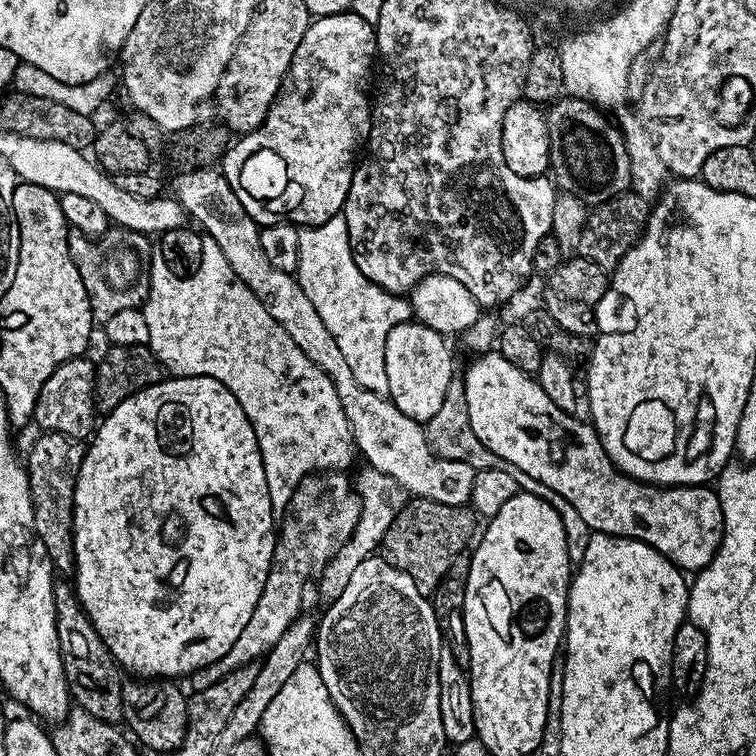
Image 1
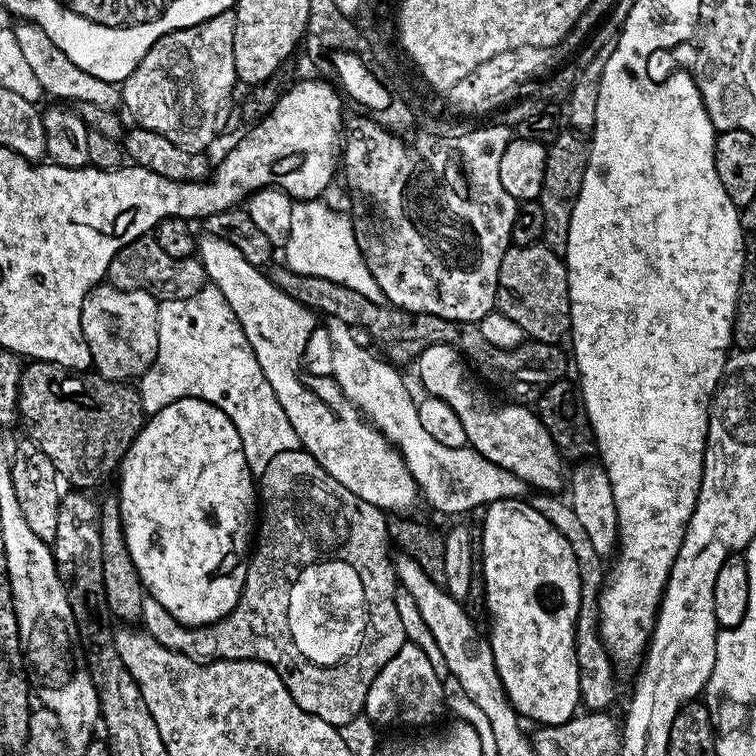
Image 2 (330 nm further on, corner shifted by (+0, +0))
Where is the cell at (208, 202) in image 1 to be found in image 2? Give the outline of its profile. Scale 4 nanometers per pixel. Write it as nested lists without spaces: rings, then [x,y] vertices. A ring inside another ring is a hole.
[[[20,22],[17,25],[14,31],[18,46],[26,57],[26,63],[37,76],[38,86],[42,86],[45,94],[49,97],[57,96],[60,99],[57,101],[60,102],[92,102],[97,106],[115,110],[121,107],[122,92],[117,85],[102,78],[94,78],[94,74],[86,74],[86,70],[74,66],[74,62],[70,62],[70,58],[66,58],[66,54],[62,54],[62,50],[58,50],[58,46],[54,46],[54,42],[50,42],[50,38],[46,38],[46,34],[36,24]]]

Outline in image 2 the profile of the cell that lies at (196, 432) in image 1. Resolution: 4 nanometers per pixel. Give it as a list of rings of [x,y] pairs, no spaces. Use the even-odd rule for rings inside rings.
[[[182,398],[178,402],[170,402],[170,406],[162,406],[162,410],[151,413],[145,419],[140,433],[128,448],[128,453],[120,462],[120,513],[122,514],[122,530],[126,534],[126,550],[130,550],[130,558],[134,558],[134,566],[138,566],[138,574],[144,583],[145,593],[151,599],[162,602],[166,610],[180,624],[189,628],[202,628],[206,624],[218,622],[223,616],[229,616],[242,594],[242,586],[246,582],[248,561],[250,559],[250,528],[248,519],[254,516],[254,477],[246,462],[246,454],[242,450],[242,438],[238,438],[238,430],[234,422],[218,406],[198,398]]]

